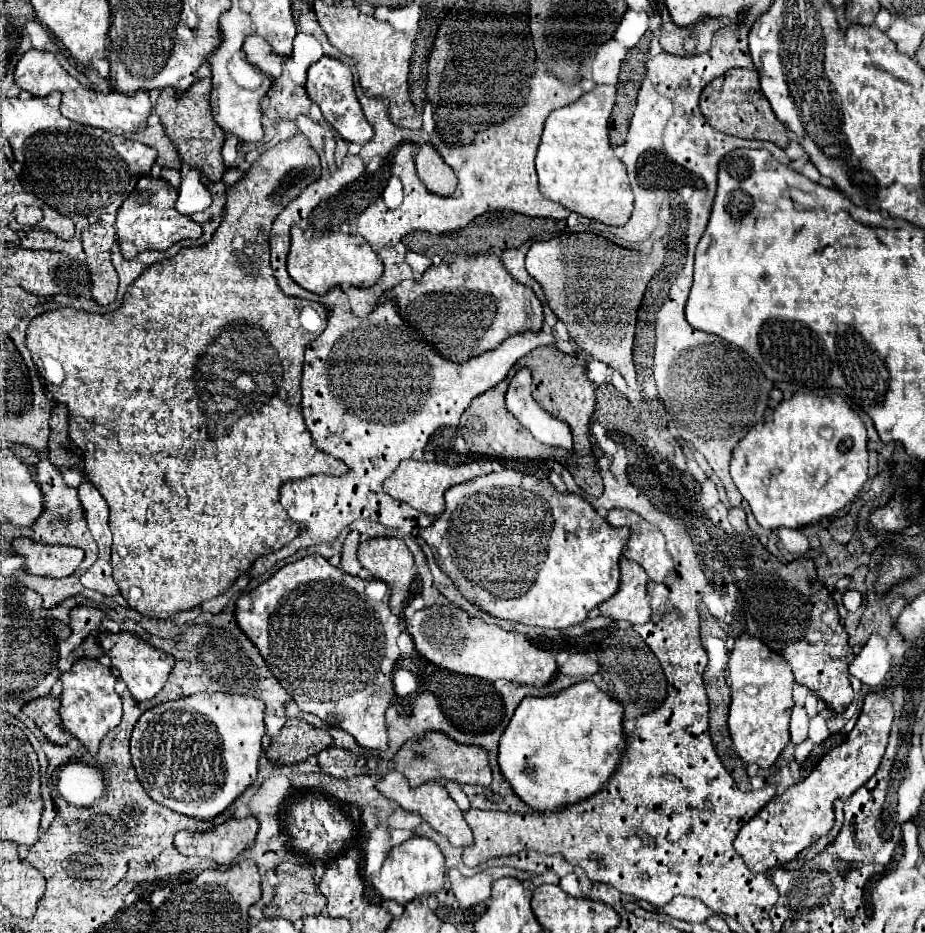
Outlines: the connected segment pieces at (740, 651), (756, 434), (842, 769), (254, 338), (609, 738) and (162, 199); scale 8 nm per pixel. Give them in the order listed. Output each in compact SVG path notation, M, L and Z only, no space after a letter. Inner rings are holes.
M747 634L735 640L729 658L731 680L731 708L729 708L729 734L737 754L745 764L769 768L779 758L789 742L789 716L793 708L793 672L791 664L779 654L773 654L761 640Z
M797 392L789 400L769 408L763 420L753 426L743 440L739 440L731 458L731 478L763 528L797 530L815 524L821 518L831 518L861 492L867 480L865 424L839 394L815 396Z
M869 692L865 696L859 720L851 734L845 738L845 742L839 748L833 748L829 754L825 754L817 768L803 782L793 784L783 794L775 796L761 812L753 816L751 822L747 822L739 830L733 846L743 856L751 872L767 872L775 866L783 866L809 844L813 844L819 836L827 834L833 828L833 802L837 798L851 796L875 774L887 746L891 722L891 702L875 692Z
M297 132L295 136L281 140L271 150L263 152L247 170L247 174L227 188L227 204L223 222L215 230L215 236L203 248L183 248L173 258L155 262L143 270L143 274L127 288L121 308L107 314L85 312L77 308L57 308L39 314L31 320L27 328L27 348L37 364L39 374L43 376L47 390L57 402L63 402L69 410L69 436L78 448L83 448L83 462L87 478L95 484L101 496L111 508L111 532L113 532L113 580L117 582L123 598L131 608L149 618L171 618L181 610L189 610L205 600L211 600L217 594L223 594L241 574L245 574L251 564L263 556L271 554L285 544L289 544L299 532L287 512L279 506L279 488L297 478L307 478L313 474L333 474L341 476L347 472L345 464L315 448L311 434L307 432L303 410L301 410L301 368L305 346L315 340L299 324L299 312L307 300L291 298L281 292L277 280L269 266L269 230L277 214L301 194L313 180L319 178L321 164L317 152L311 148L307 136Z
M585 680L545 698L523 698L501 736L497 760L503 776L525 804L529 804L533 810L559 810L593 796L605 786L619 766L623 746L627 742L625 738L623 704L613 700L609 692L595 686L595 682Z
M143 176L135 190L127 196L117 212L117 242L121 246L121 254L125 260L131 260L139 252L145 250L167 250L171 244L185 238L199 238L201 226L193 222L189 216L183 216L175 210L177 190L163 178Z

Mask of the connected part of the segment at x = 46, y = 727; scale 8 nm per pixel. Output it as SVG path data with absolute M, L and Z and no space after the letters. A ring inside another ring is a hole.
M47 694L43 698L35 698L23 706L23 712L39 726L39 730L49 738L53 744L67 744L71 734L63 728L59 718L59 698Z

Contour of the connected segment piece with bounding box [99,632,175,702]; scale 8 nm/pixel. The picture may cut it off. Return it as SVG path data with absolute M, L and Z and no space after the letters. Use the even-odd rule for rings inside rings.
M101 632L99 634L99 644L105 650L105 654L111 658L111 666L119 672L119 676L125 680L131 696L137 702L145 702L151 700L155 694L161 692L161 688L167 682L167 676L173 668L173 658L169 654L165 654L163 650L153 648L151 644L135 638L129 632L119 632L119 634L111 634L111 632Z

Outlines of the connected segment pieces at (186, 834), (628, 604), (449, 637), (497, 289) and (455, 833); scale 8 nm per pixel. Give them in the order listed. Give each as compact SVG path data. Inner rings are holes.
M245 816L241 820L229 818L211 830L203 830L203 832L181 830L175 836L175 848L187 856L207 856L207 858L213 858L217 864L231 864L243 850L253 846L255 836L257 836L257 820L253 816Z
M621 558L621 584L615 596L599 606L601 616L611 620L627 620L631 624L645 624L651 616L647 600L647 574L643 568L627 558Z
M429 606L417 610L407 620L407 632L413 636L415 648L423 660L445 670L475 676L483 680L509 680L531 686L545 686L557 674L557 662L551 652L543 652L523 634L507 632L497 624L487 624L483 618L471 618L461 608ZM455 610L455 612L453 612Z
M495 254L457 258L455 262L433 264L425 270L421 280L405 280L393 288L383 300L395 298L401 316L407 324L417 328L423 338L443 356L455 362L469 360L497 348L507 336L523 330L541 330L543 310L531 288L513 280L501 258Z
M389 770L385 776L379 778L379 786L377 790L387 798L387 800L393 800L397 802L401 808L409 810L409 812L417 812L423 816L423 820L427 820L439 834L447 836L447 840L453 844L453 846L471 846L473 844L473 836L471 836L471 830L463 818L463 812L457 808L457 804L453 802L453 798L449 796L447 788L441 786L437 780L433 782L427 782L427 784L421 784L419 788L411 788L407 778L401 774L401 772L395 772L395 770Z

